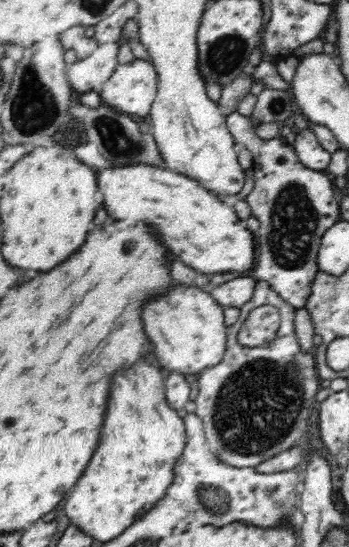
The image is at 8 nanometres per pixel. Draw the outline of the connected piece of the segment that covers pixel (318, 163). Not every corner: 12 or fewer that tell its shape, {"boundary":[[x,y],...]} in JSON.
{"boundary":[[310,127],[296,134],[293,149],[306,168],[322,171],[330,153]]}

